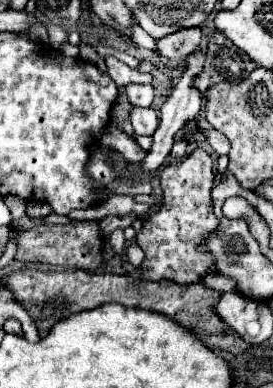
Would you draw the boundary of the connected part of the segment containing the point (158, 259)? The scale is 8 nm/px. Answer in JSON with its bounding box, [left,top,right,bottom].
[137,151,221,285]

